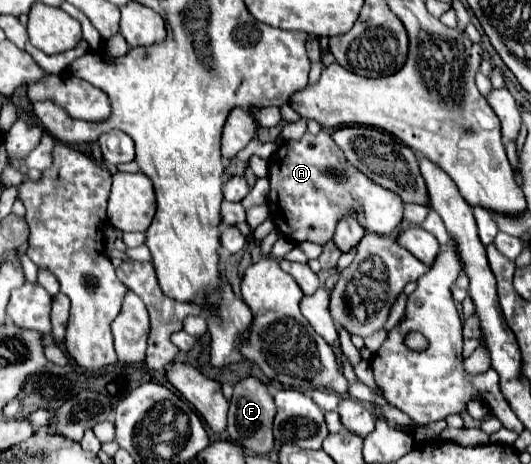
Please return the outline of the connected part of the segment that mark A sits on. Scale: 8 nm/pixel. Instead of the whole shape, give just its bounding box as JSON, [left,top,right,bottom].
[268,129,404,245]

